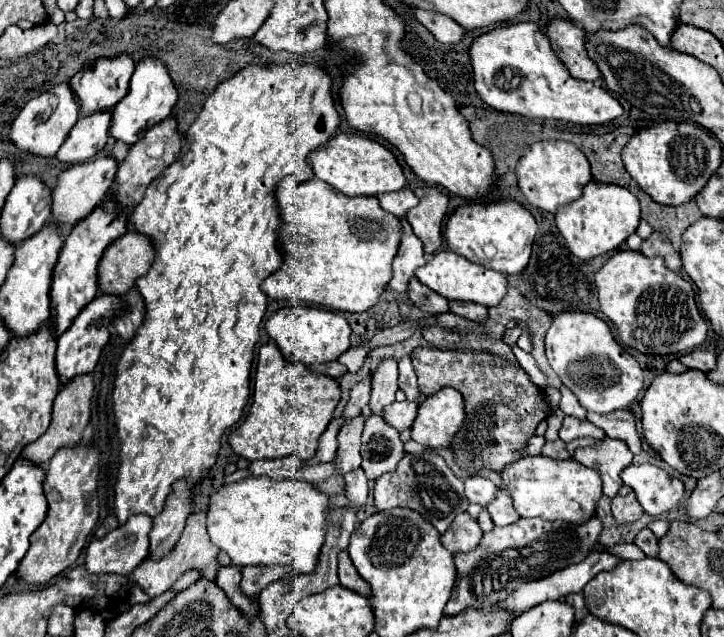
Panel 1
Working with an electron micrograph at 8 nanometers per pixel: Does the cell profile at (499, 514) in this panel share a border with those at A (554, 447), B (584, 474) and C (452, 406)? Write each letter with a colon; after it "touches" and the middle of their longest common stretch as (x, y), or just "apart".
A: apart
B: touches (512, 502)
C: apart

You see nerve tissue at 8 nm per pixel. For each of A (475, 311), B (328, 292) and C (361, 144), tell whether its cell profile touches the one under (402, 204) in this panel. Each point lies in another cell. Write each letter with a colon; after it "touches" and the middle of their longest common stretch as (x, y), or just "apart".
A: apart
B: touches (387, 211)
C: touches (391, 191)

